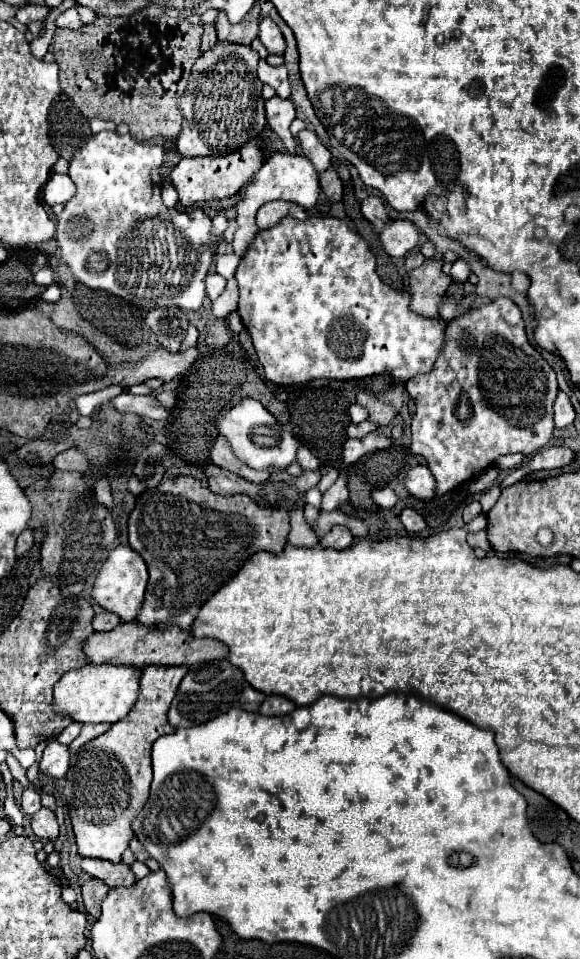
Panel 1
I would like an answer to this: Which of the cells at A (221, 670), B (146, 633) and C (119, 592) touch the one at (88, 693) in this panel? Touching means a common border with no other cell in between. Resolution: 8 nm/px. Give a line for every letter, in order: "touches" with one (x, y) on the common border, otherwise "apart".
A: apart
B: touches (114, 664)
C: apart

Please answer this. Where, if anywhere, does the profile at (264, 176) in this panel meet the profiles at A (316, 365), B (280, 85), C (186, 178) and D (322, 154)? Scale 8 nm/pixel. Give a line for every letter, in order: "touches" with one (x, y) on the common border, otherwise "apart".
A: touches (250, 242)
B: apart
C: touches (252, 176)
D: touches (309, 160)

